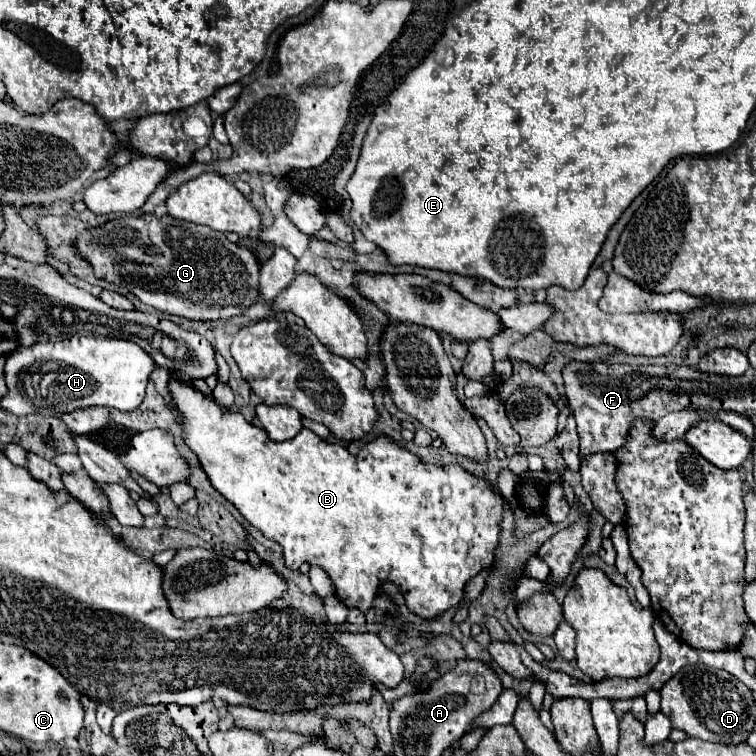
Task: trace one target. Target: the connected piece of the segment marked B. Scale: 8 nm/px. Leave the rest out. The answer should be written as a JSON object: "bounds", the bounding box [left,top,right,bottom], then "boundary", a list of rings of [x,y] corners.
{"bounds":[169,377,501,619],"boundary":[[[175,377],[169,379],[169,393],[173,399],[175,409],[181,413],[181,423],[183,423],[183,441],[185,445],[197,455],[203,471],[209,477],[209,483],[227,499],[231,501],[239,513],[255,527],[259,529],[265,537],[277,541],[283,547],[283,555],[285,555],[285,565],[289,569],[299,569],[299,565],[303,561],[307,561],[309,565],[319,565],[327,571],[327,575],[331,577],[333,585],[337,587],[335,595],[347,605],[347,607],[357,607],[363,613],[367,613],[369,607],[375,607],[379,615],[383,615],[387,609],[393,609],[391,603],[387,603],[383,597],[377,597],[377,589],[383,581],[393,581],[401,593],[407,599],[407,607],[417,613],[423,619],[433,619],[441,613],[445,613],[451,607],[457,607],[463,599],[463,587],[465,583],[477,575],[481,569],[489,567],[495,559],[495,547],[497,547],[497,537],[499,537],[499,523],[501,523],[501,499],[491,491],[491,487],[485,481],[479,481],[475,477],[471,477],[463,467],[459,465],[427,465],[423,461],[419,461],[419,457],[415,457],[413,453],[409,453],[407,449],[401,449],[399,445],[395,445],[391,439],[387,437],[377,437],[373,439],[375,443],[371,443],[371,449],[361,449],[359,455],[351,455],[343,445],[339,443],[329,443],[319,439],[313,431],[309,429],[301,429],[299,435],[295,435],[293,439],[285,441],[285,443],[275,443],[269,441],[267,433],[261,427],[251,425],[249,421],[245,421],[243,415],[233,415],[229,409],[225,409],[223,405],[219,405],[213,397],[203,395],[201,391],[197,391],[193,385],[183,383]]]}

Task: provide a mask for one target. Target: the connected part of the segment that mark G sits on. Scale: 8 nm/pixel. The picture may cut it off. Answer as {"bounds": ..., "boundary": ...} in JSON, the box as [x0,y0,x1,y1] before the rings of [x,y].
{"bounds":[79,215,261,319],"boundary":[[[125,215],[97,229],[89,229],[79,235],[79,255],[85,257],[93,267],[95,275],[113,283],[127,287],[145,305],[151,305],[163,313],[179,315],[185,319],[229,319],[249,309],[253,301],[259,299],[259,273],[261,263],[251,249],[231,243],[223,233],[213,231],[205,225],[177,221],[171,215]]]}

